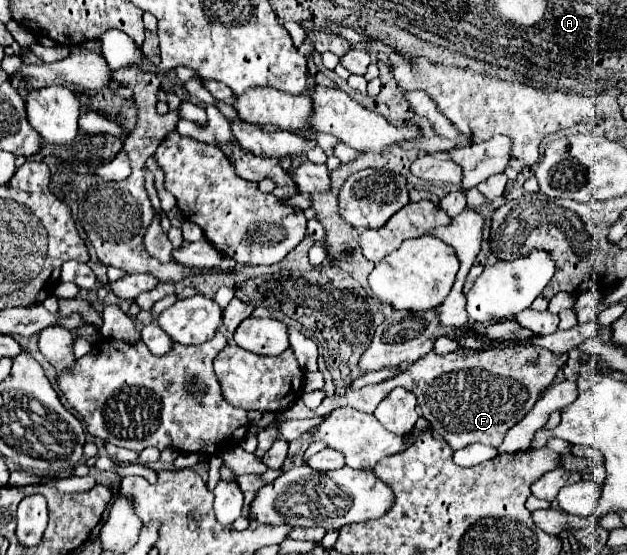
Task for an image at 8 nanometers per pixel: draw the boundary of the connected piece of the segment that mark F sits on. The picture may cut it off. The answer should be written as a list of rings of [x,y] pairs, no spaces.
[[[514,346],[514,348],[504,348],[504,350],[468,350],[468,348],[460,348],[460,350],[454,350],[454,352],[448,352],[448,354],[434,354],[434,352],[430,352],[430,354],[426,354],[424,358],[420,358],[416,364],[412,364],[406,372],[402,372],[402,374],[396,374],[394,378],[388,378],[388,380],[384,380],[384,382],[380,382],[380,384],[372,384],[372,386],[364,386],[362,390],[356,390],[356,392],[352,392],[352,390],[348,389],[346,393],[342,396],[334,395],[332,397],[325,398],[323,402],[316,409],[307,408],[303,402],[299,399],[294,404],[290,405],[282,412],[282,417],[286,420],[290,419],[307,419],[313,418],[314,416],[327,416],[332,411],[339,407],[352,407],[356,408],[356,410],[360,410],[360,412],[374,412],[376,410],[376,406],[380,404],[380,400],[382,398],[386,398],[396,386],[402,386],[402,388],[406,388],[406,390],[410,390],[410,392],[414,392],[416,394],[416,398],[418,398],[418,406],[420,406],[420,412],[422,412],[422,416],[430,422],[430,426],[432,426],[432,430],[434,430],[434,434],[436,436],[440,436],[440,438],[444,438],[448,444],[450,444],[450,448],[452,450],[460,450],[460,448],[464,448],[464,446],[468,446],[468,444],[474,444],[474,442],[480,442],[480,444],[490,444],[490,446],[494,446],[494,448],[498,448],[500,444],[502,444],[502,440],[504,440],[504,436],[506,436],[506,432],[516,424],[516,422],[520,422],[522,418],[524,418],[524,414],[536,404],[536,400],[542,396],[542,392],[552,384],[552,380],[554,380],[554,376],[556,376],[556,372],[562,368],[562,364],[566,362],[566,356],[556,356],[556,354],[552,354],[550,350],[546,350],[546,348],[540,348],[540,346]]]

